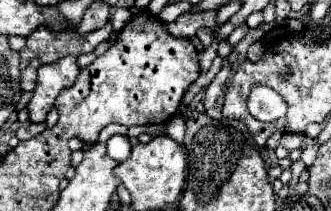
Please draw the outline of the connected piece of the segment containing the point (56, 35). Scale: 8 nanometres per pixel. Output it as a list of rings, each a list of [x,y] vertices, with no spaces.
[[[104,25],[86,37],[72,31],[50,31],[50,27],[38,27],[26,39],[26,47],[20,51],[20,87],[32,91],[36,85],[36,71],[44,63],[54,63],[64,55],[92,53],[94,47],[106,41],[112,33],[112,25]]]

